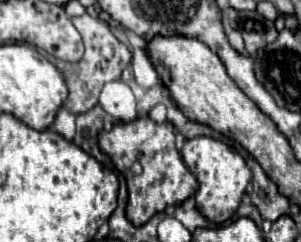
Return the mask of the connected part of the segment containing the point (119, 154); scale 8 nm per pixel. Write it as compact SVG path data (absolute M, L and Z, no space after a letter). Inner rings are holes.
M150 116L136 118L132 122L118 122L110 132L102 130L98 134L100 150L106 152L114 166L124 174L128 184L128 206L126 216L134 226L146 224L156 212L166 210L166 206L176 206L186 198L194 196L198 182L194 174L186 168L180 152L174 144L174 126L172 122L154 122ZM134 164L140 164L140 172L132 170Z

